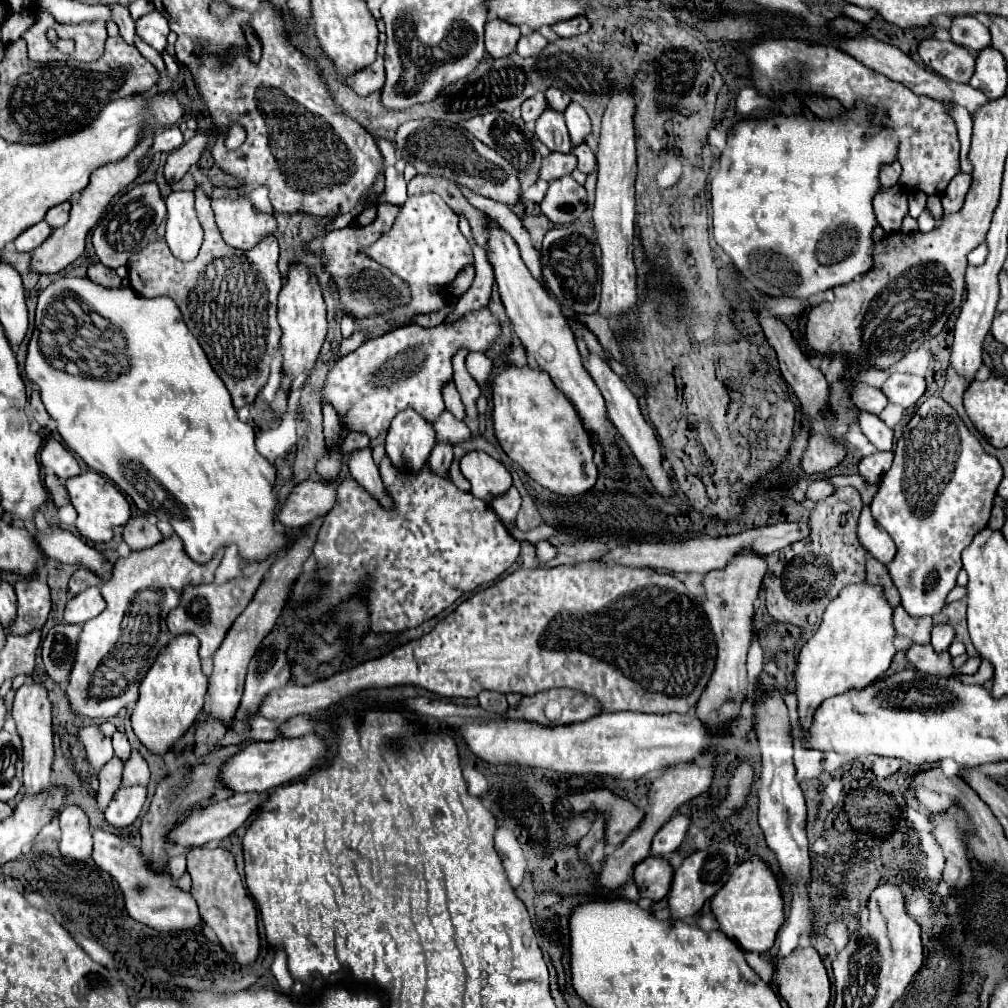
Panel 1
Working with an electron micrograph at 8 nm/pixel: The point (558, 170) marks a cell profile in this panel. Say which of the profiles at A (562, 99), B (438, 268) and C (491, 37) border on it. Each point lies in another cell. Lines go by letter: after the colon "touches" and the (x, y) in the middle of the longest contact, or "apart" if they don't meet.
A: apart
B: apart
C: apart

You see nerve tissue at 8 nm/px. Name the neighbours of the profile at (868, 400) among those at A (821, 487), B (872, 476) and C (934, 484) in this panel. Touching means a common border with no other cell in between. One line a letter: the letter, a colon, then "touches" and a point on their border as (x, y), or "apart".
A: apart
B: apart
C: apart

